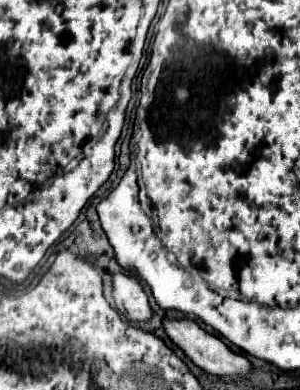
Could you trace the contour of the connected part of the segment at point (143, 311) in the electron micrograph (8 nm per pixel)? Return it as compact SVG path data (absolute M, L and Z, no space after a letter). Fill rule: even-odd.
M126 273L114 275L114 299L118 311L128 321L148 321L152 319L152 309L148 303L148 295L144 293L140 281Z

